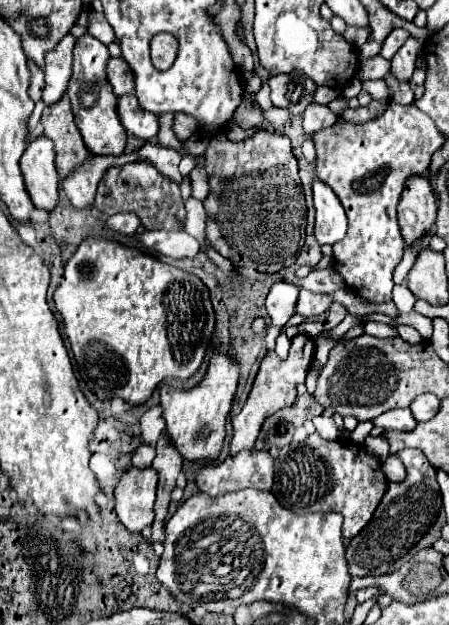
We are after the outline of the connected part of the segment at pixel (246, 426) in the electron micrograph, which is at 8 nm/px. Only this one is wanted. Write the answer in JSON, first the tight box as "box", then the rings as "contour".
{"box":[231,334,315,456],"contour":[[[297,334],[293,338],[287,360],[279,360],[275,354],[263,358],[261,368],[257,372],[257,378],[253,382],[253,390],[251,390],[245,406],[241,408],[241,412],[237,416],[233,416],[233,430],[235,430],[233,442],[231,442],[231,454],[233,456],[239,454],[241,450],[253,450],[263,420],[267,416],[275,414],[277,410],[289,406],[291,402],[295,402],[295,396],[297,396],[295,388],[297,388],[297,384],[305,384],[305,376],[307,376],[307,370],[311,366],[313,356],[315,356],[315,340],[311,336]]]}

